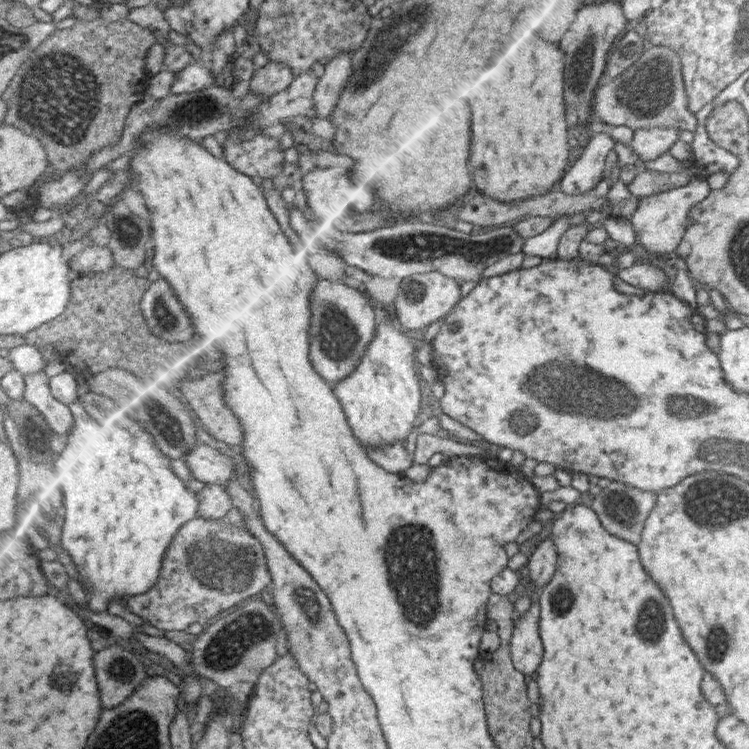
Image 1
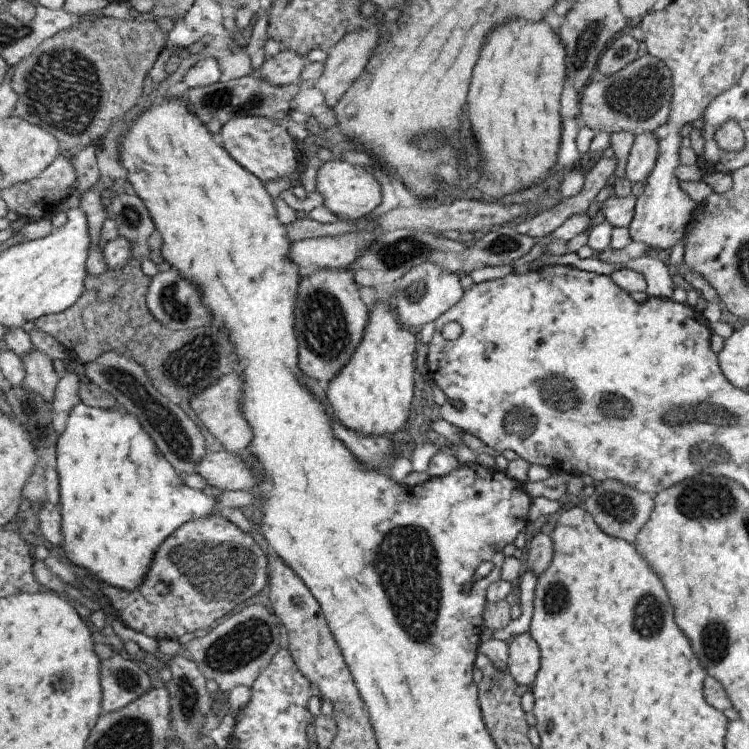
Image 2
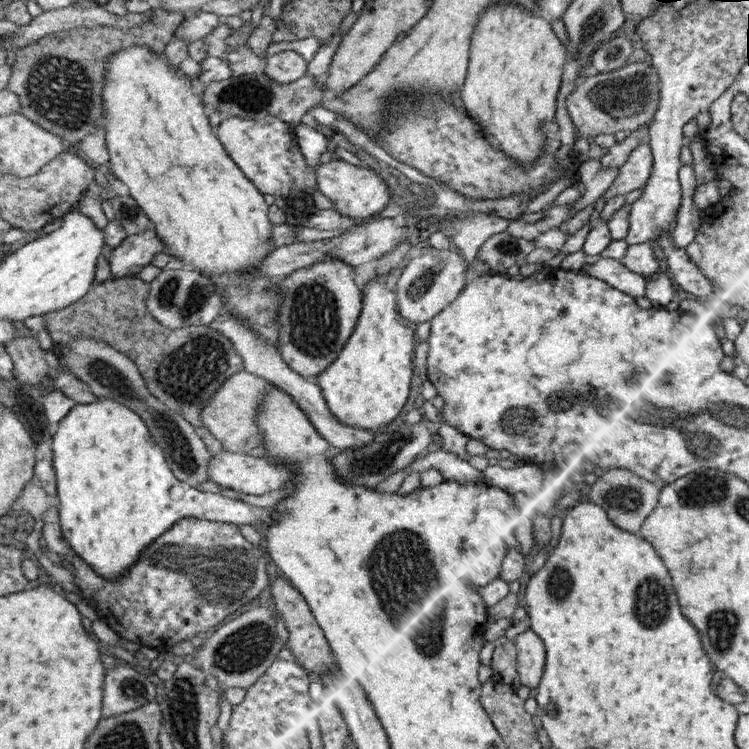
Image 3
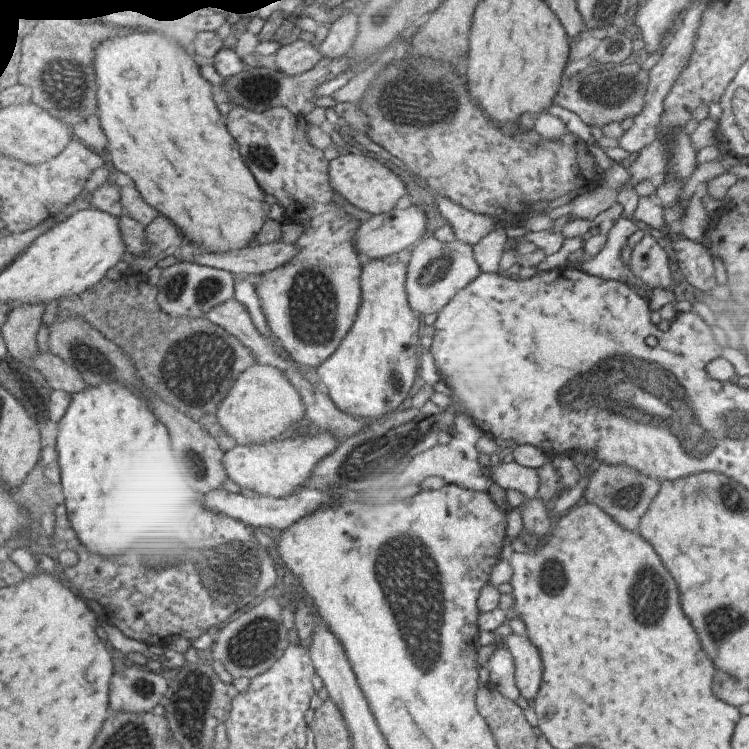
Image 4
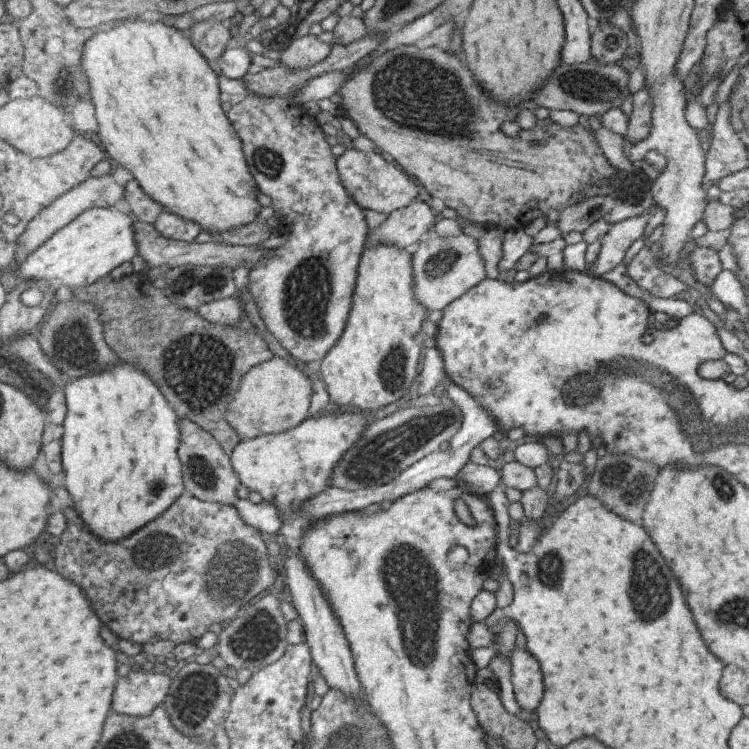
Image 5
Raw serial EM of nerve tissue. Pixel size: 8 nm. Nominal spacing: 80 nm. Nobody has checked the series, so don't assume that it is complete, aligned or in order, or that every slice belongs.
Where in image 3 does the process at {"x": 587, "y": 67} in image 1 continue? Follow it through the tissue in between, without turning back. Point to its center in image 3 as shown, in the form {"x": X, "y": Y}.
{"x": 594, "y": 14}

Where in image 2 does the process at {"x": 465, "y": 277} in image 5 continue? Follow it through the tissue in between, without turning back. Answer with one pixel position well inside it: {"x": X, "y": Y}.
{"x": 423, "y": 295}

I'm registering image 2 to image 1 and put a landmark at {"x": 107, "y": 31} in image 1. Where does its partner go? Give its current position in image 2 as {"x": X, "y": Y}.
{"x": 111, "y": 27}

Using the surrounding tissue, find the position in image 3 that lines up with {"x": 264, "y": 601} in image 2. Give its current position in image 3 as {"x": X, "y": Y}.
{"x": 260, "y": 605}

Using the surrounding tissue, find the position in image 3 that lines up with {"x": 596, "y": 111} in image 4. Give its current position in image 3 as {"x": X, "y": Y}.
{"x": 592, "y": 115}

